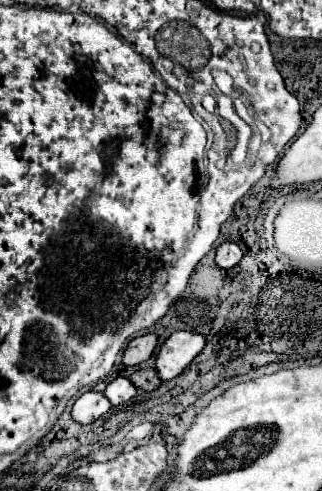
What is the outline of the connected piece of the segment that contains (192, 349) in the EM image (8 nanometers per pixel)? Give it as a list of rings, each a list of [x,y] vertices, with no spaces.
[[[176,331],[172,333],[156,355],[156,373],[162,383],[180,375],[182,369],[202,351],[206,345],[206,337],[192,331]]]

